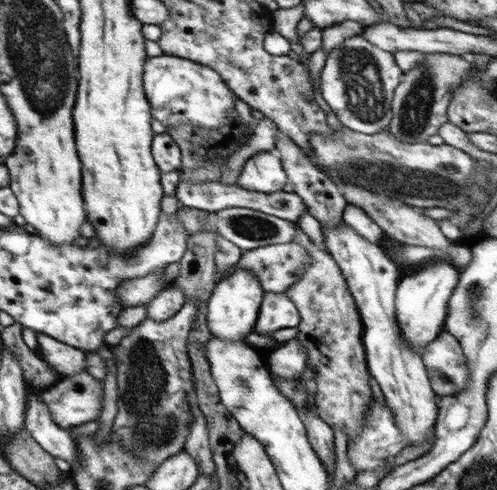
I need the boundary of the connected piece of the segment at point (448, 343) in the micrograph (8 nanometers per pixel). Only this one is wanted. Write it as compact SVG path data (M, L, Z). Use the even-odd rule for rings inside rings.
M448 331L441 333L429 342L421 353L430 387L440 397L456 396L466 392L468 367L460 343Z

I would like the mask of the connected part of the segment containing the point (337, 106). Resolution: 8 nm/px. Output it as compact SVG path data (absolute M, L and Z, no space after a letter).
M361 34L348 36L332 52L327 53L320 77L321 93L340 122L364 134L386 130L392 120L390 102L403 76L395 56L386 52Z

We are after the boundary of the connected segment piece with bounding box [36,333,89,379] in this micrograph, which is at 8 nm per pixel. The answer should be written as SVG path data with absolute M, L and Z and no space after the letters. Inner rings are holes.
M37 333L36 338L39 344L38 352L45 357L46 364L50 364L50 368L63 379L88 371L89 356L86 352L44 333Z

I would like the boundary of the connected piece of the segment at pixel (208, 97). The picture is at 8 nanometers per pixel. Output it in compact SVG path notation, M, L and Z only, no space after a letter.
M164 54L150 57L145 64L144 89L152 105L154 118L165 124L166 132L168 128L185 124L204 128L204 132L217 131L229 122L229 115L240 100L208 65Z

